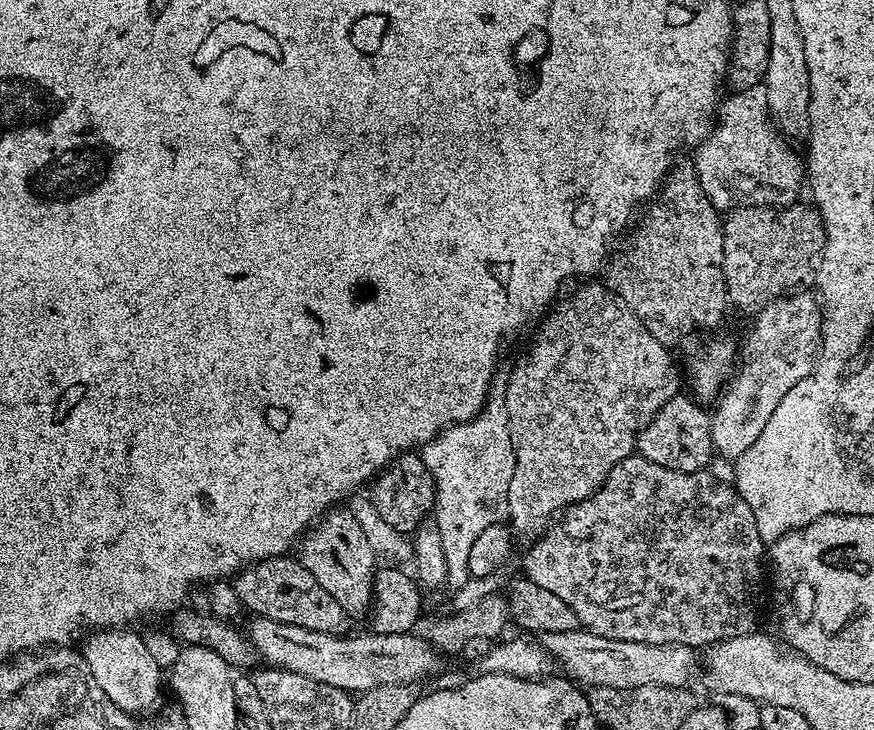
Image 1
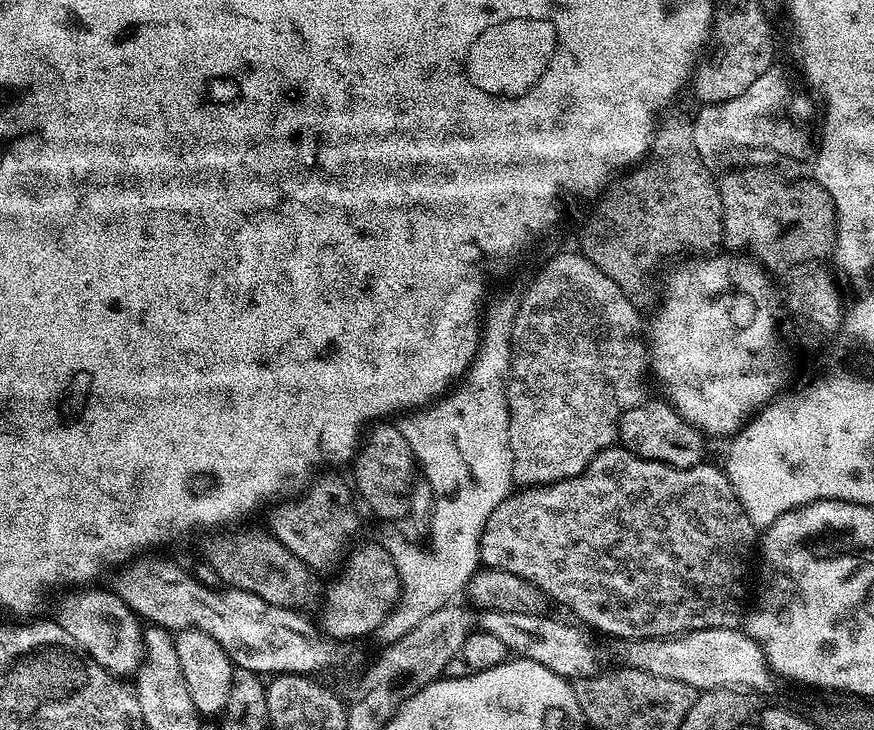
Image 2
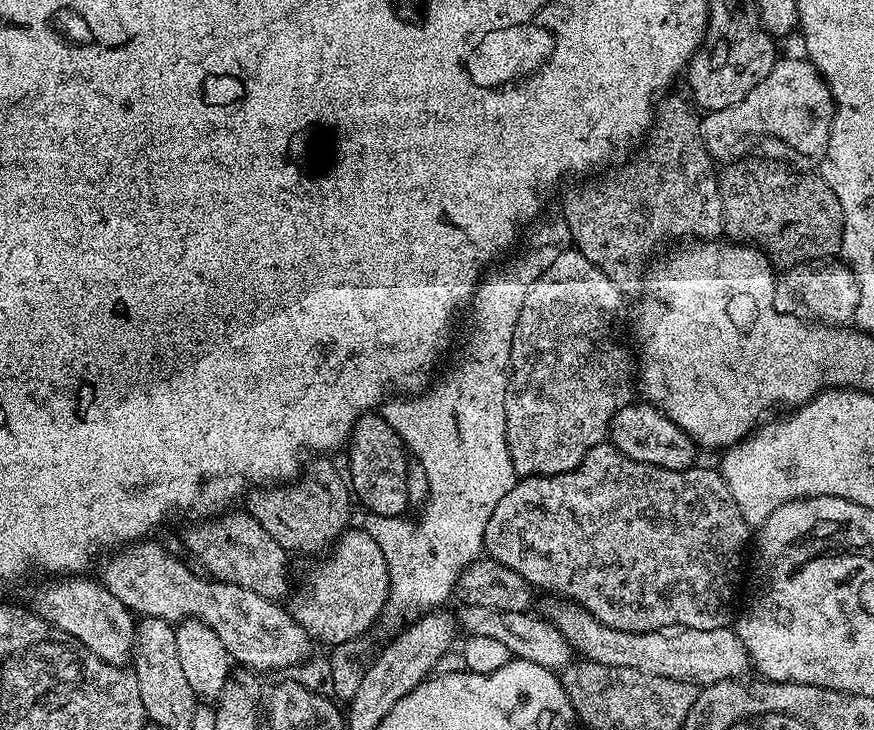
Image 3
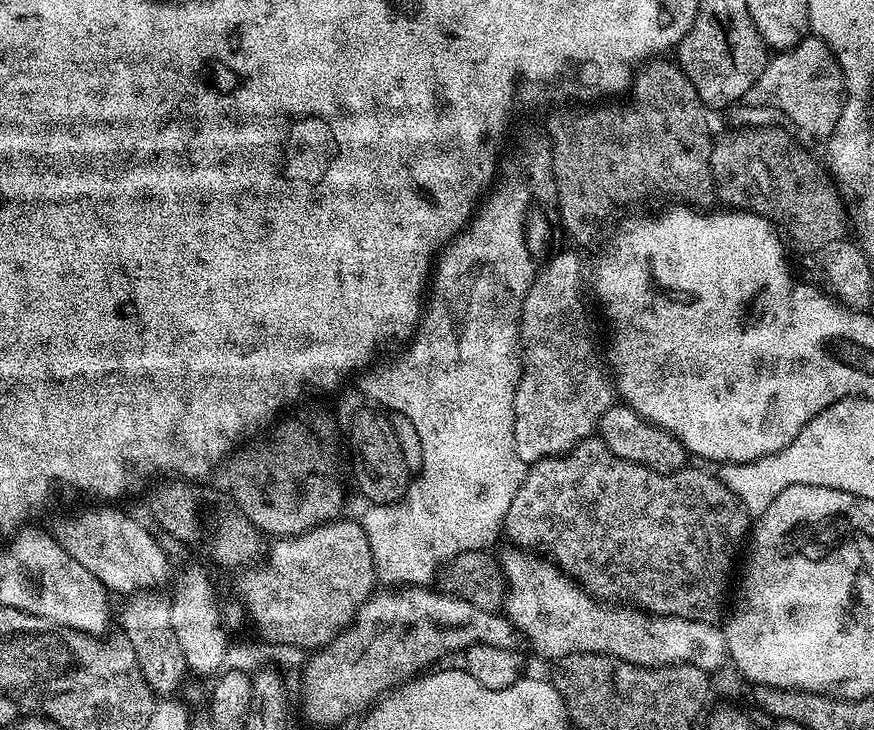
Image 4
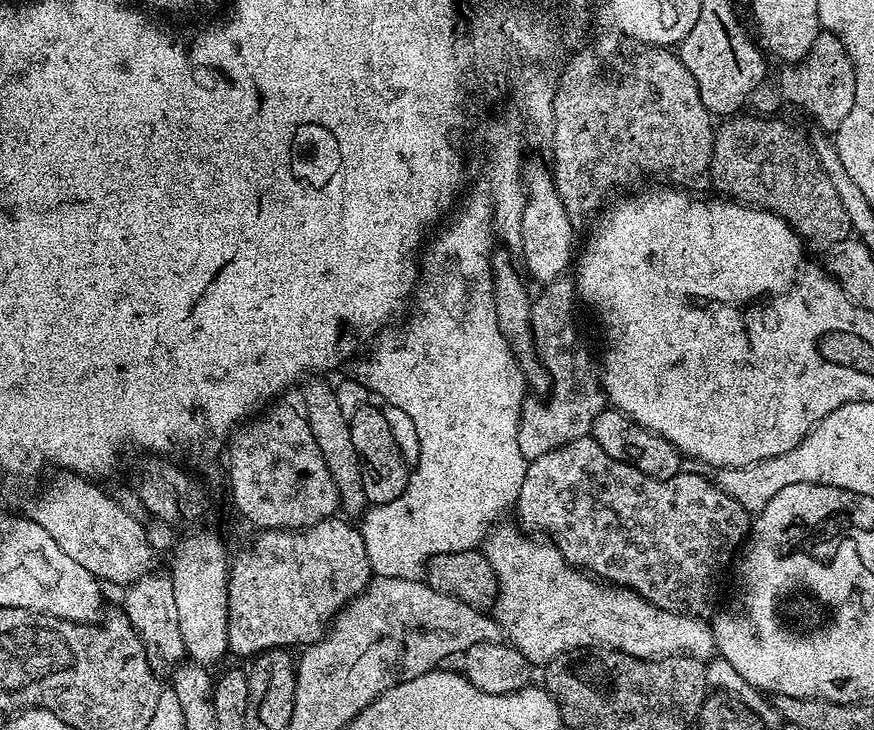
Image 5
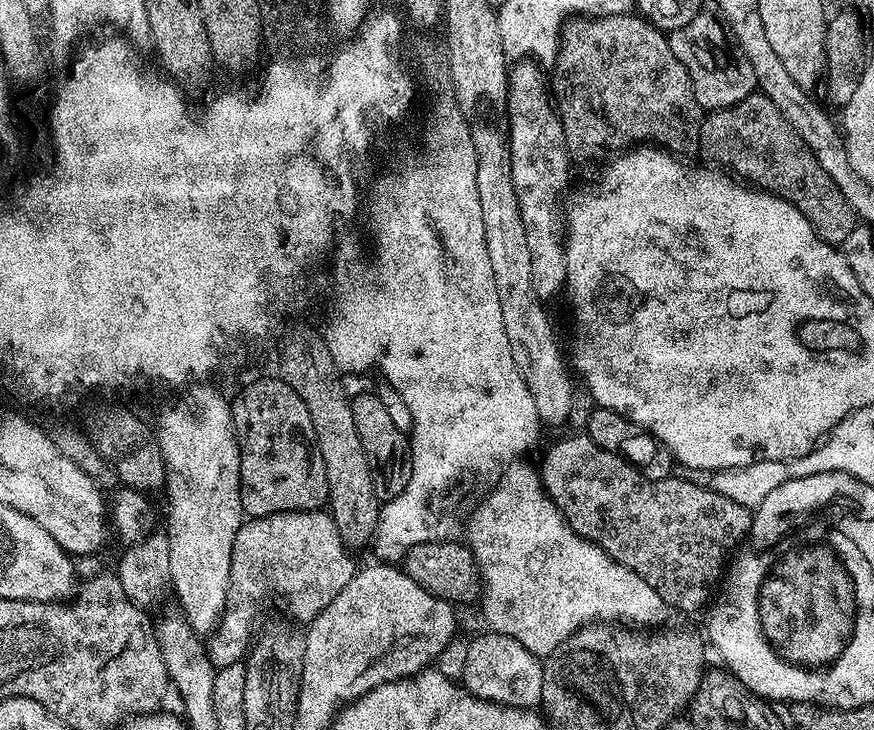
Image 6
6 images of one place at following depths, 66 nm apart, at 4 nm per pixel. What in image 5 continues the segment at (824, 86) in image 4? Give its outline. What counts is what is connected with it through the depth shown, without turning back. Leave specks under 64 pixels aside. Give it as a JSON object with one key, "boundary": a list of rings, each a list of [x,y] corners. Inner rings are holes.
{"boundary":[[[821,31],[806,57],[798,63],[783,65],[779,76],[776,76],[776,83],[783,86],[786,94],[796,100],[798,106],[808,109],[811,118],[822,123],[829,134],[840,128],[854,104],[856,80],[851,73],[848,84],[840,84],[840,60],[844,60],[844,64],[852,64],[844,43],[831,32]],[[828,48],[832,48],[832,52],[828,52]]]}

